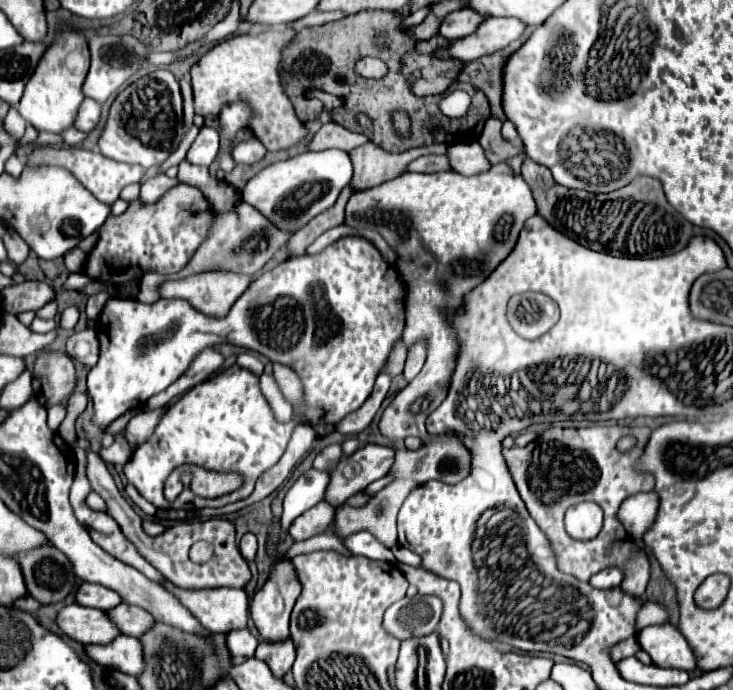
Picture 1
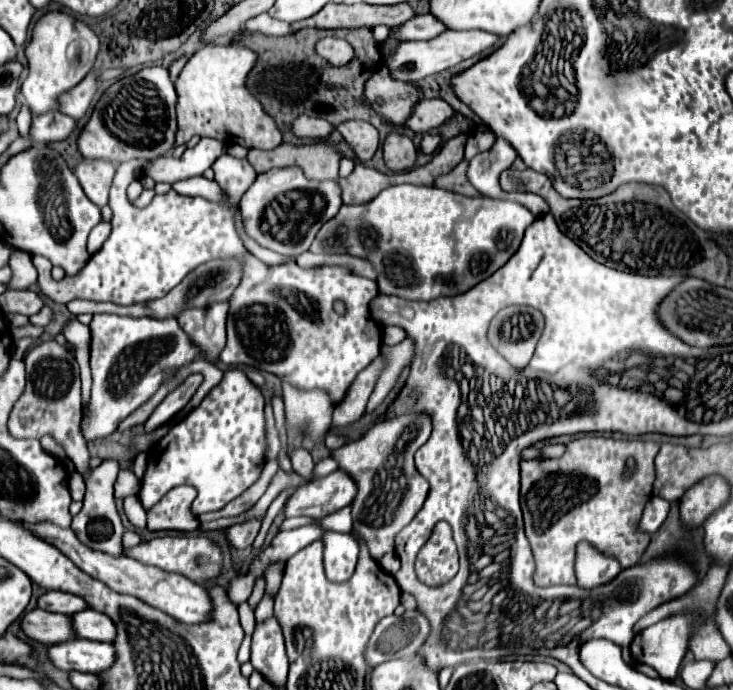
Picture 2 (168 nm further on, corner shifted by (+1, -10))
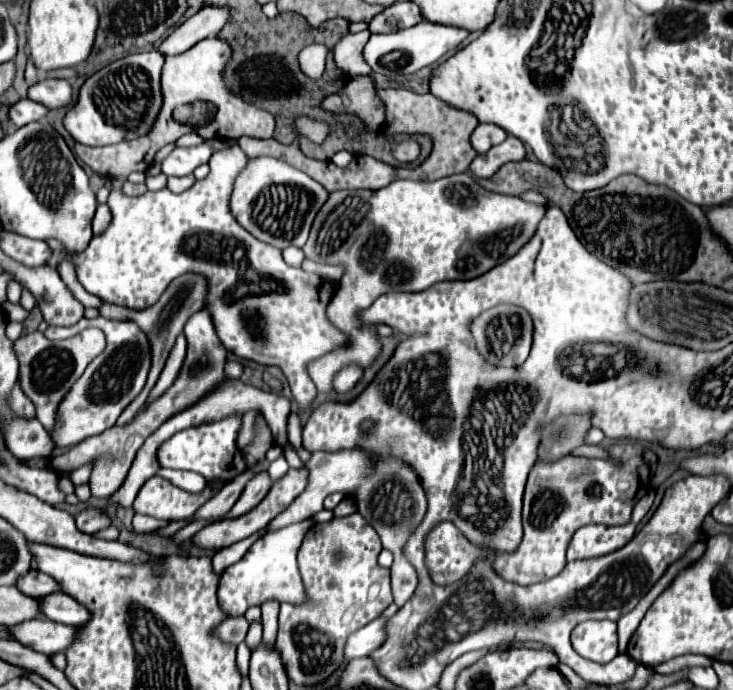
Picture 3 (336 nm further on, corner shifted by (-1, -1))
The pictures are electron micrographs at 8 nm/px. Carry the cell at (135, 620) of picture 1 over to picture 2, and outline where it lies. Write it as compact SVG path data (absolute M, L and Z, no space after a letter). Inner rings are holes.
M82 610L70 616L74 626L74 636L96 640L96 642L114 642L114 622L96 610Z

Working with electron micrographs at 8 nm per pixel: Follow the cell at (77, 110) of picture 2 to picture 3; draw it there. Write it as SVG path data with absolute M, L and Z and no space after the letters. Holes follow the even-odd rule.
M44 79L28 89L28 99L46 105L48 109L60 109L72 101L72 85L66 79Z

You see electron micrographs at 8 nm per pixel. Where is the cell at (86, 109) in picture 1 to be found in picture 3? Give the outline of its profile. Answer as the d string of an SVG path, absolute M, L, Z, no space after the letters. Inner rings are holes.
M22 99L14 107L10 107L10 119L16 127L24 127L28 123L40 121L46 115L48 115L48 109L42 103L36 103L30 99Z

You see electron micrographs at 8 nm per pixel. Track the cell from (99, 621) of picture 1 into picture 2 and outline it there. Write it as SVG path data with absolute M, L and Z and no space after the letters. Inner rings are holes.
M40 608L26 612L20 620L20 628L28 638L48 646L74 638L72 624L66 614L54 614Z

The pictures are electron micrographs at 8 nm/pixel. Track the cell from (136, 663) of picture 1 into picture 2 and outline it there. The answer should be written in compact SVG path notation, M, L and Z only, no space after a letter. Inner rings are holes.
M72 638L68 642L48 646L48 658L60 670L96 674L110 668L110 664L114 662L114 646L106 642Z

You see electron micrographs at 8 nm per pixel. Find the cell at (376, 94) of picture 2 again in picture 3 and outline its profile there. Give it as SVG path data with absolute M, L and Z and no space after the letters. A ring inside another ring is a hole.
M372 75L352 77L340 95L346 99L346 111L358 115L370 131L384 125L384 101L378 95Z

